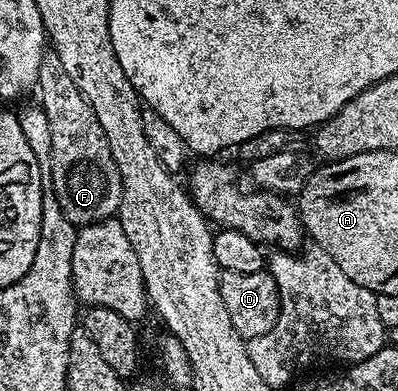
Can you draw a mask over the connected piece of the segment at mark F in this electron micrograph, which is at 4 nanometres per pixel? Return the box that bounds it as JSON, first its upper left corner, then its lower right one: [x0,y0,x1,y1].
[35,51,124,227]

